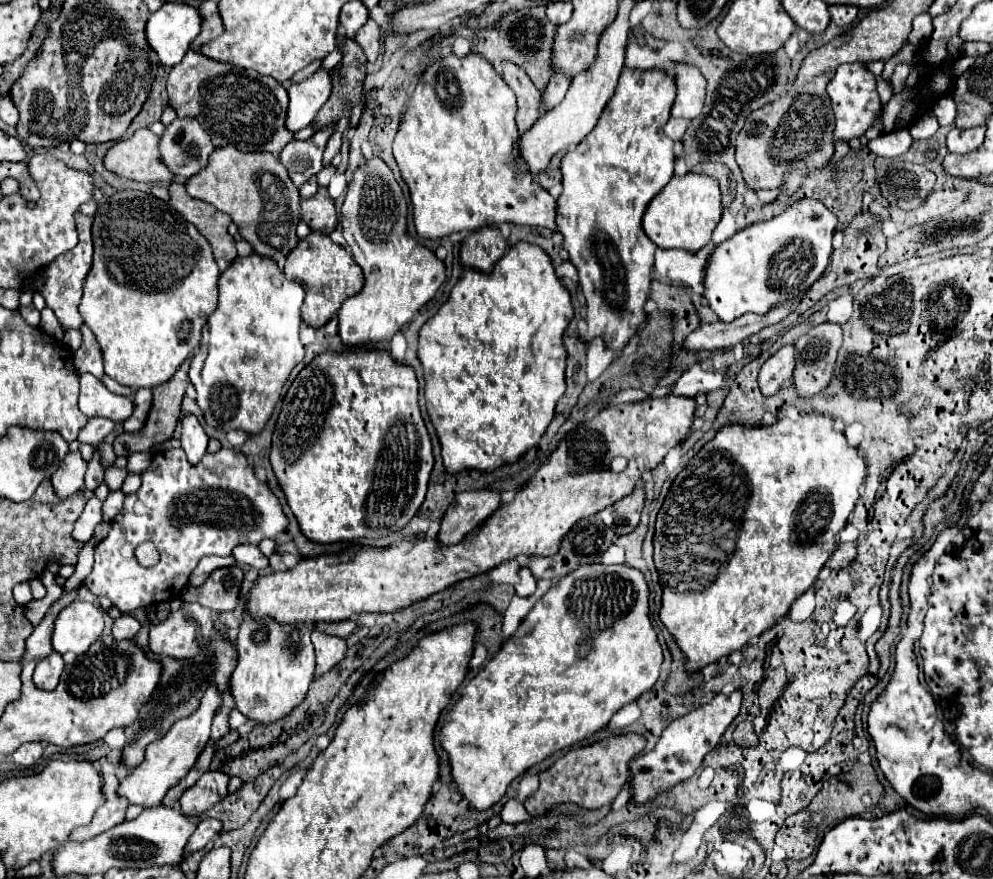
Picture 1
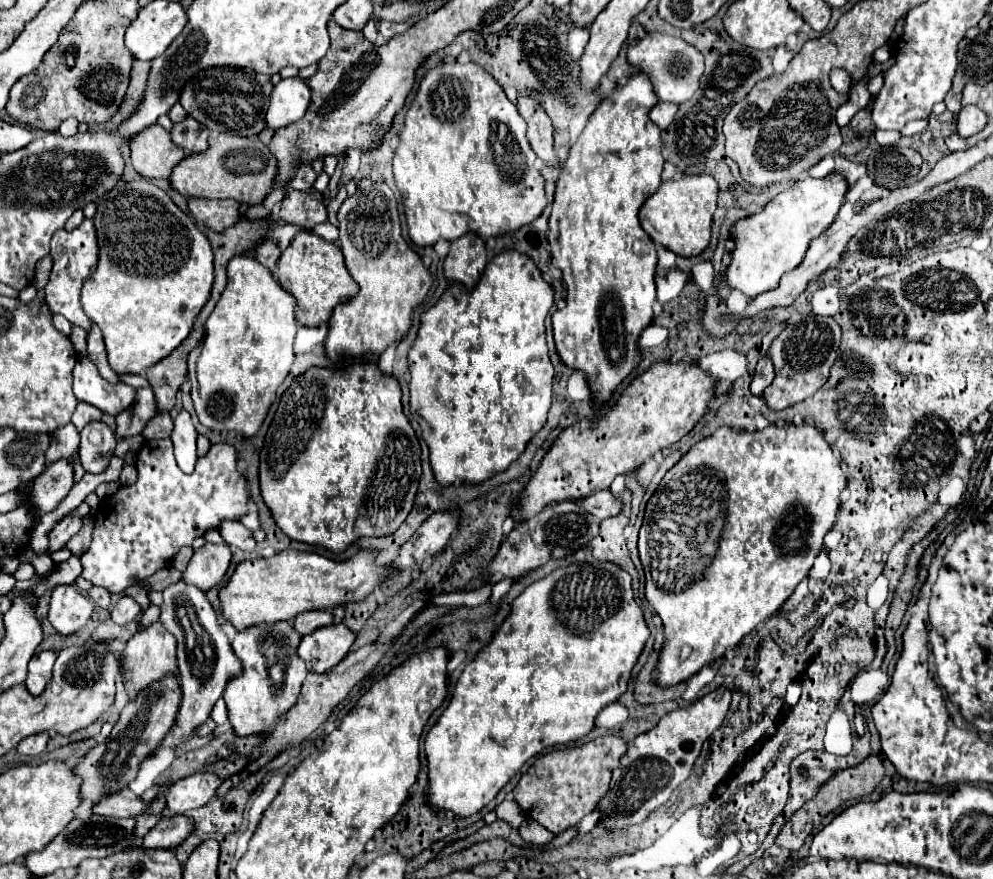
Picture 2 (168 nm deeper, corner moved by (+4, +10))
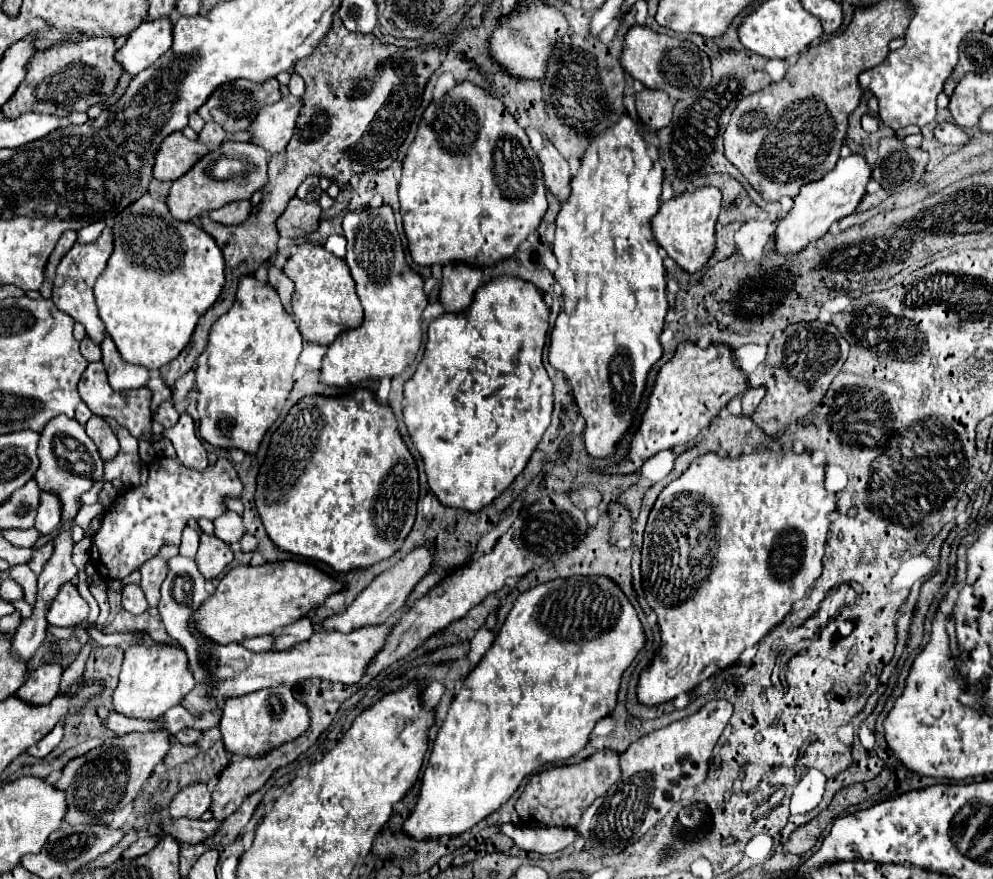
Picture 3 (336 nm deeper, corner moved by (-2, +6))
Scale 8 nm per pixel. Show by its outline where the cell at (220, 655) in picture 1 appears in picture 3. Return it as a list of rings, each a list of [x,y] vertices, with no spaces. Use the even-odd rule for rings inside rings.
[[[166,729],[148,733],[126,733],[120,737],[112,737],[86,755],[72,759],[64,767],[62,777],[56,781],[56,787],[66,791],[68,801],[68,813],[64,821],[68,825],[110,823],[116,811],[124,809],[138,797],[154,767],[164,759],[170,749],[168,737],[170,733]]]

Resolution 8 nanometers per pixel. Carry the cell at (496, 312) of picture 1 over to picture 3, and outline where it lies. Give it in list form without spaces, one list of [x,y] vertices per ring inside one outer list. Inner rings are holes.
[[[500,275],[476,291],[474,301],[468,309],[464,309],[460,313],[444,313],[430,323],[424,357],[418,363],[416,373],[404,385],[404,401],[406,401],[404,403],[404,421],[406,421],[408,433],[412,435],[414,445],[418,447],[418,451],[424,459],[430,489],[444,505],[476,511],[476,509],[482,509],[484,505],[492,503],[524,471],[528,459],[532,457],[536,445],[540,443],[544,431],[548,429],[550,417],[552,417],[552,403],[554,403],[554,397],[552,397],[554,387],[542,365],[542,351],[544,351],[544,343],[546,343],[546,333],[550,327],[548,315],[550,315],[550,309],[544,303],[544,293],[534,283],[530,283],[522,277],[516,277],[516,275]]]

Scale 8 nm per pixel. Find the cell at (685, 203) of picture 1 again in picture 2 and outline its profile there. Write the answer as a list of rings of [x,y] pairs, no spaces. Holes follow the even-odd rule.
[[[684,175],[680,179],[664,181],[660,189],[642,205],[640,225],[654,243],[674,251],[680,257],[696,257],[710,243],[712,215],[716,211],[716,193],[718,185],[710,175]]]

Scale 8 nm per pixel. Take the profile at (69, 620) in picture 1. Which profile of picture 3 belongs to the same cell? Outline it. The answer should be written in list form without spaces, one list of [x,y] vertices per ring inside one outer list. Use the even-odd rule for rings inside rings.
[[[64,583],[48,609],[48,623],[56,627],[76,627],[88,617],[88,603],[72,583]]]

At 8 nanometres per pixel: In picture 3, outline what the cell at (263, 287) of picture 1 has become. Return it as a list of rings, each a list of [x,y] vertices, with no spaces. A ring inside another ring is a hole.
[[[244,275],[244,277],[240,277],[240,285],[238,285],[238,293],[236,293],[234,305],[230,307],[228,313],[224,313],[224,315],[212,325],[210,341],[208,341],[206,351],[204,351],[204,353],[206,353],[208,367],[200,367],[200,363],[196,365],[196,387],[198,387],[198,391],[200,391],[200,395],[198,395],[200,429],[198,429],[198,431],[200,431],[202,439],[206,439],[206,441],[208,441],[210,445],[214,445],[214,447],[226,447],[226,449],[238,447],[238,449],[244,449],[246,453],[256,453],[258,447],[260,447],[260,441],[262,441],[264,433],[266,433],[268,427],[276,421],[276,417],[280,415],[280,411],[282,411],[282,407],[284,407],[284,403],[286,403],[286,399],[288,399],[288,395],[290,395],[290,391],[292,391],[292,385],[294,385],[292,375],[294,375],[294,367],[296,367],[298,355],[300,355],[300,351],[302,351],[302,341],[304,341],[304,339],[302,339],[300,329],[298,329],[298,325],[296,325],[296,321],[294,321],[294,315],[284,309],[284,305],[280,303],[280,297],[278,297],[278,293],[272,289],[272,285],[258,281],[254,275]]]

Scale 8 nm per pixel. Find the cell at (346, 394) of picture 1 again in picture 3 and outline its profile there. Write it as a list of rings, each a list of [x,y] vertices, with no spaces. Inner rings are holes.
[[[368,389],[348,395],[306,395],[274,431],[266,459],[258,473],[256,509],[268,537],[278,549],[318,559],[336,571],[370,567],[394,555],[410,533],[420,495],[418,467],[406,447],[390,405],[380,405]]]

